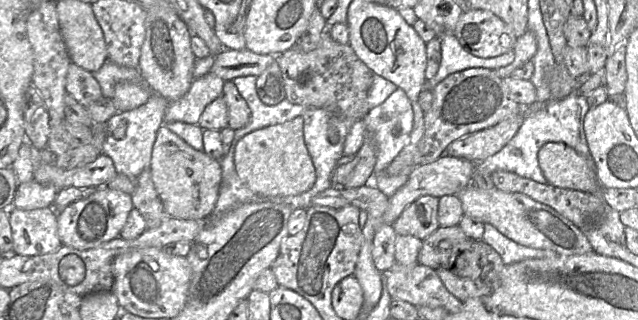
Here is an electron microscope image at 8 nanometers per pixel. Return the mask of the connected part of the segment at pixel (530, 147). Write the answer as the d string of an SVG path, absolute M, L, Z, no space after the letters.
M573 91L564 99L551 99L528 113L516 135L496 154L476 164L477 172L492 174L507 171L541 184L547 183L538 163L538 152L548 142L559 142L573 148L579 155L590 158L583 122L590 106L587 97Z

